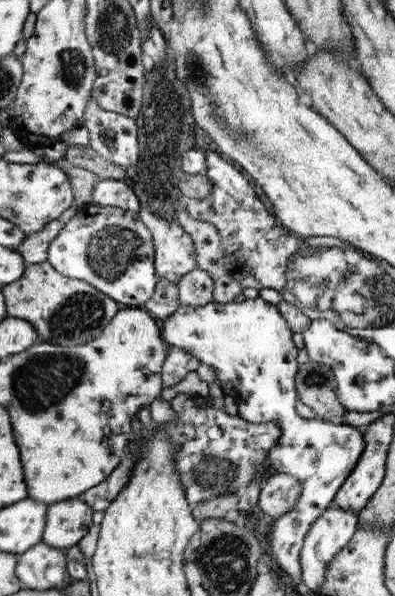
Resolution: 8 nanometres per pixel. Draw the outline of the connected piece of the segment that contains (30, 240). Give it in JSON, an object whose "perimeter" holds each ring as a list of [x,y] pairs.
{"perimeter":[[[53,221],[42,228],[40,232],[25,234],[22,243],[16,249],[22,253],[27,264],[46,261],[50,243],[62,228],[64,228],[64,222]]]}

